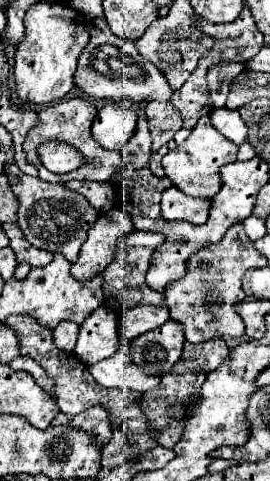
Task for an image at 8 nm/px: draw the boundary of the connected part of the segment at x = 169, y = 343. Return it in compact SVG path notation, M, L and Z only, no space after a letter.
M166 322L164 326L142 334L130 342L130 360L144 372L162 376L178 362L184 346L184 330L178 322Z

